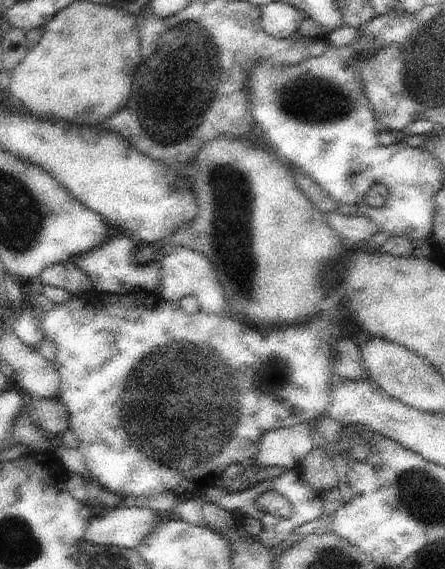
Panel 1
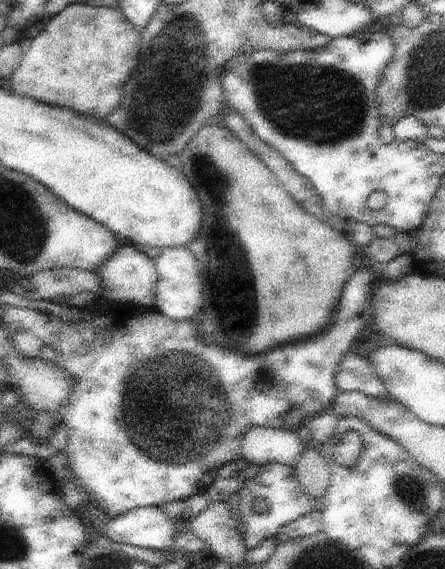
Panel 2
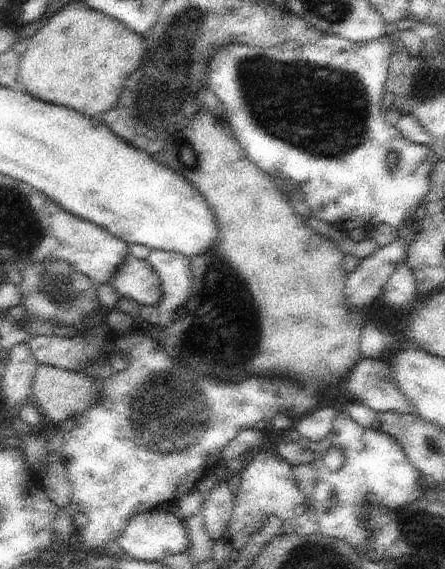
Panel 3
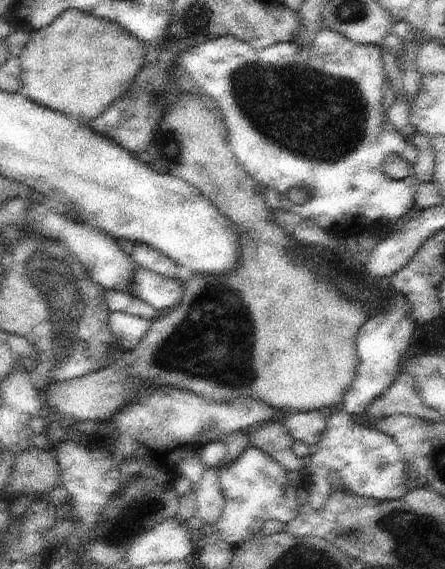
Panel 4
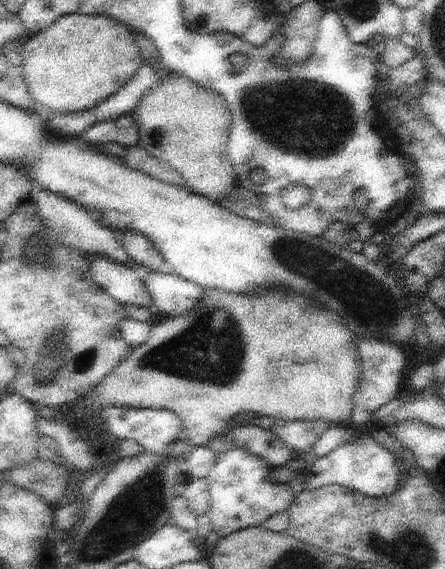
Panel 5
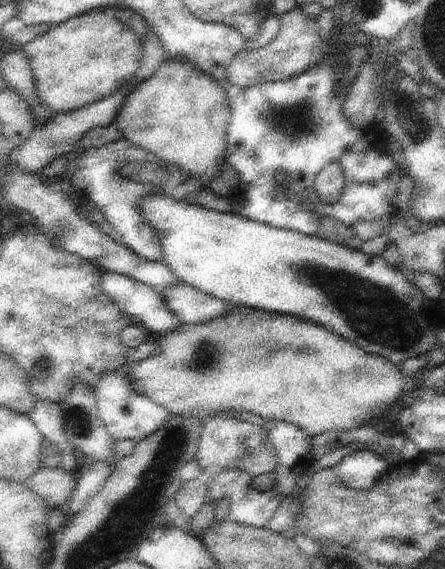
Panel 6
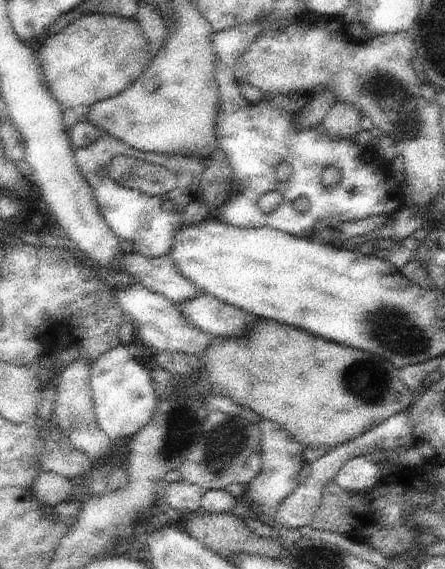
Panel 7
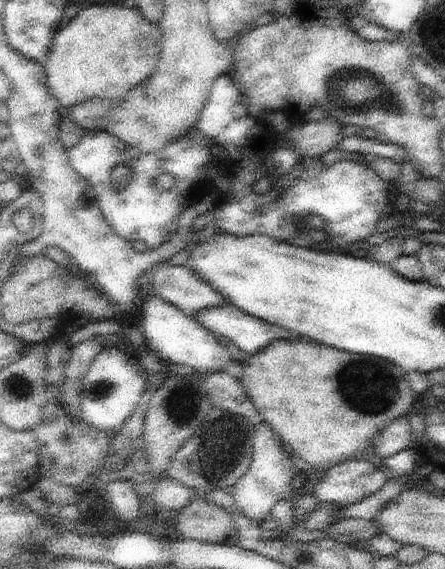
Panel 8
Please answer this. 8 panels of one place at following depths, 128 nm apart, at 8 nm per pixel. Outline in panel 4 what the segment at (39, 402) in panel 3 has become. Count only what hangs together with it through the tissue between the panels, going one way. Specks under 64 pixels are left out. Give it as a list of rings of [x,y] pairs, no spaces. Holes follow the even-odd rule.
[[[185,92],[184,94],[180,94],[178,96],[178,100],[170,106],[170,108],[166,108],[164,110],[164,114],[162,114],[162,120],[160,120],[160,128],[156,130],[156,138],[154,138],[154,148],[150,150],[158,160],[166,160],[168,162],[168,172],[170,174],[173,174],[174,176],[178,176],[182,179],[184,179],[186,182],[189,182],[190,184],[193,184],[196,188],[198,188],[201,193],[210,200],[210,202],[213,202],[217,207],[220,212],[226,218],[230,218],[236,226],[238,226],[238,238],[240,238],[240,260],[238,260],[238,266],[236,266],[236,270],[238,272],[234,272],[234,276],[208,276],[208,274],[193,274],[193,273],[187,273],[185,274],[184,277],[184,290],[186,290],[186,294],[180,298],[179,302],[180,304],[177,304],[176,307],[171,308],[167,312],[163,313],[162,316],[160,316],[158,319],[153,321],[152,326],[150,326],[150,330],[146,333],[146,336],[142,338],[142,340],[135,346],[133,346],[130,350],[125,350],[124,351],[124,356],[120,358],[120,360],[116,360],[114,364],[111,364],[110,366],[105,366],[102,367],[98,372],[90,372],[90,374],[86,374],[86,376],[80,376],[80,378],[74,378],[74,380],[68,380],[68,382],[52,382],[48,388],[46,388],[46,392],[42,392],[41,396],[42,399],[44,400],[44,405],[45,407],[52,407],[52,408],[57,408],[58,409],[58,417],[61,418],[63,416],[69,416],[72,418],[76,418],[78,421],[83,421],[83,420],[89,420],[90,421],[99,421],[102,423],[102,420],[108,420],[110,416],[114,416],[116,412],[120,412],[122,408],[124,408],[124,404],[132,404],[134,400],[138,400],[138,396],[140,396],[140,392],[144,392],[144,390],[150,390],[150,388],[160,388],[160,386],[170,386],[170,388],[180,388],[180,390],[190,390],[190,392],[194,392],[194,394],[198,394],[198,396],[202,396],[202,398],[206,398],[206,400],[218,400],[218,402],[232,402],[232,400],[238,400],[238,398],[248,398],[248,396],[252,396],[252,398],[260,398],[260,400],[264,400],[266,404],[270,404],[270,406],[274,406],[276,410],[284,410],[288,415],[294,415],[298,414],[300,412],[310,412],[310,411],[324,411],[326,413],[334,412],[336,409],[341,407],[341,404],[343,403],[342,400],[344,400],[344,396],[346,396],[346,392],[350,390],[350,386],[352,382],[354,382],[354,378],[357,375],[357,370],[359,367],[359,356],[357,352],[357,347],[356,347],[356,352],[354,352],[354,338],[356,338],[356,334],[358,334],[358,330],[364,326],[364,322],[366,322],[370,316],[368,315],[368,308],[364,306],[364,304],[360,304],[358,302],[358,306],[356,304],[352,304],[352,302],[348,302],[346,300],[346,296],[340,296],[340,292],[334,288],[334,284],[332,282],[328,282],[328,280],[318,280],[316,278],[316,274],[312,274],[312,262],[310,260],[306,260],[306,262],[302,262],[302,260],[298,260],[298,258],[294,258],[294,256],[290,256],[290,254],[294,254],[294,246],[292,246],[292,238],[294,236],[290,236],[288,232],[286,232],[286,228],[282,228],[278,222],[274,222],[274,209],[270,208],[267,203],[266,199],[264,197],[264,190],[266,189],[266,186],[262,184],[262,182],[258,182],[258,180],[254,180],[248,172],[246,172],[246,169],[242,164],[240,164],[238,158],[236,158],[236,155],[234,154],[234,150],[232,150],[232,146],[229,144],[229,138],[230,134],[228,132],[228,127],[226,126],[226,122],[224,122],[224,115],[222,114],[222,111],[220,110],[218,102],[214,100],[214,98],[210,98],[206,93],[203,94],[189,94]],[[250,338],[252,338],[252,370],[250,370]]]

